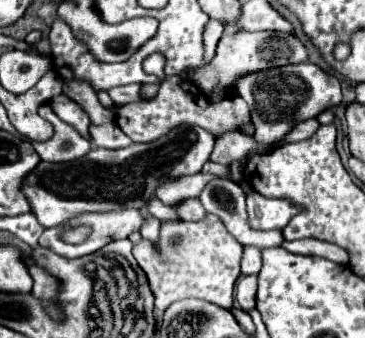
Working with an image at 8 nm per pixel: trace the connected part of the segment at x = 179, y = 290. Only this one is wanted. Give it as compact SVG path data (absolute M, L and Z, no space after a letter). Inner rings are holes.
M208 213L202 221L162 221L160 239L152 243L142 239L134 245L134 257L138 265L146 271L150 289L156 295L154 315L161 318L174 301L196 297L210 303L216 303L225 309L232 309L234 287L240 277L240 261L244 247L226 231L224 223ZM180 235L180 243L172 243L172 237Z

